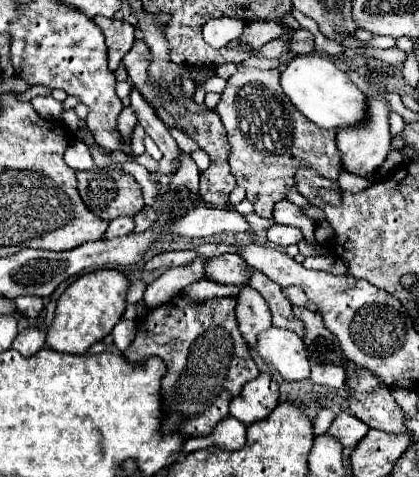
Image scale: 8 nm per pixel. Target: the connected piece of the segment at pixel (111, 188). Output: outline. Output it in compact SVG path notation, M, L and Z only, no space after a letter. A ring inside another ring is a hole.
M88 169L88 171L76 171L78 177L78 191L82 201L86 203L86 207L98 215L100 219L112 221L120 215L128 215L134 217L142 207L144 207L144 199L142 199L142 187L136 183L136 179L128 173L124 173L122 169Z

